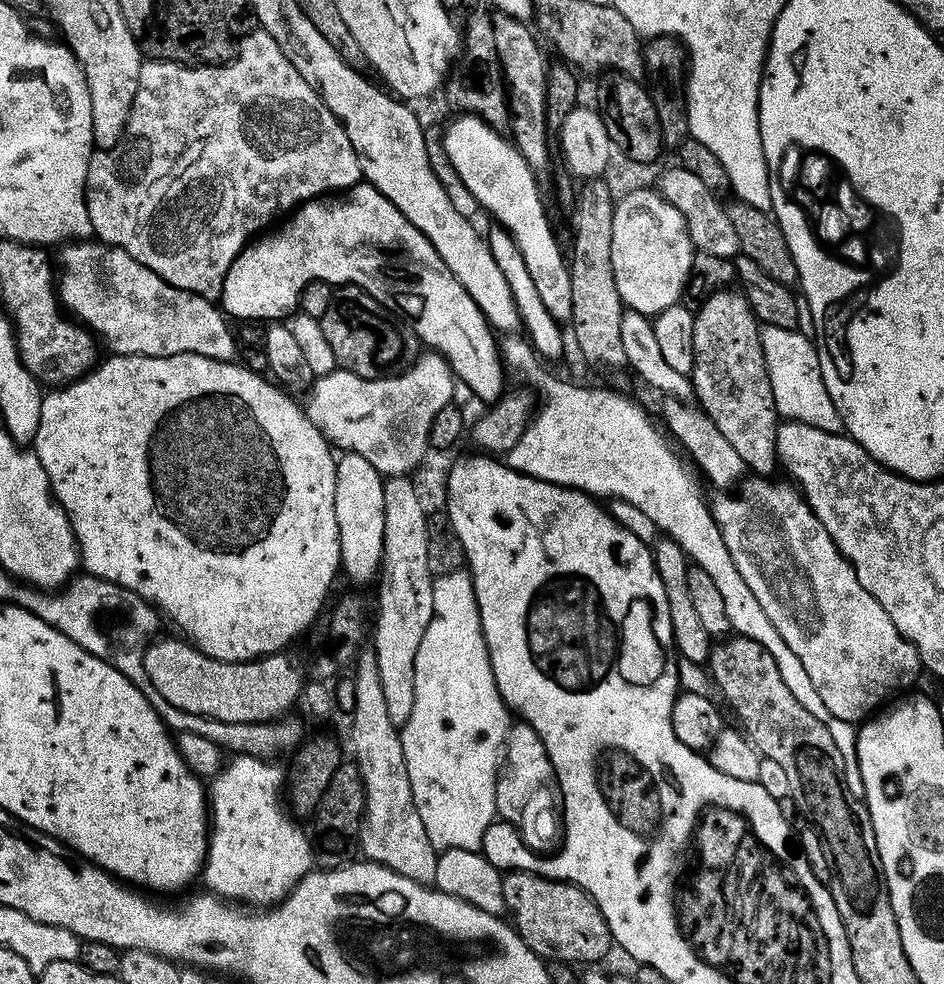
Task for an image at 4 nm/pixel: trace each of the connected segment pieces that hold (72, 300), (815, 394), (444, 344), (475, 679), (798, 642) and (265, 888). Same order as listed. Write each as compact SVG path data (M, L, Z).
M89 238L65 243L61 248L64 249L60 252L60 264L58 260L58 299L102 344L104 339L109 353L173 356L193 352L215 360L237 359L237 337L228 329L225 313L213 301L170 286L154 270L111 244Z
M769 324L761 327L760 336L762 354L765 355L766 370L769 372L779 415L784 420L797 420L818 430L840 432L840 415L834 402L830 402L830 394L826 394L826 382L822 382L815 343L795 328L779 328Z
M361 182L343 194L310 200L295 209L284 222L280 232L269 231L253 239L236 255L230 270L226 270L218 304L233 321L280 322L291 317L297 311L302 290L311 280L360 288L371 294L383 308L395 312L414 330L421 345L439 352L452 367L457 381L463 387L465 384L478 399L487 402L500 399L505 391L502 380L504 364L497 333L462 282L458 282L446 262L442 262L426 234L422 234L422 230L418 230L418 226L414 226L410 218L406 218L406 214L402 214L402 210L398 210L398 206L394 206L394 202L390 202L390 198L383 196L373 184Z
M467 571L451 572L445 576L435 577L433 586L433 617L419 643L417 658L414 660L414 708L410 718L400 728L402 754L406 754L406 774L410 774L410 786L414 794L414 806L418 806L418 818L422 818L422 826L426 826L426 838L438 850L445 848L461 848L462 850L479 849L486 830L497 819L496 815L496 773L502 759L502 749L508 738L510 727L510 709L500 697L498 686L494 682L494 670L490 666L488 647L482 634L482 622L478 614L478 602L474 598L472 578Z
M758 475L745 479L739 485L740 493L737 496L720 494L716 501L714 499L711 501L712 517L722 534L722 542L726 542L726 550L730 550L730 558L734 558L734 566L738 566L738 574L742 574L742 579L745 580L746 586L750 586L754 598L758 598L758 606L762 606L766 618L770 618L774 630L778 630L778 634L782 634L782 642L786 642L786 646L790 646L790 650L794 650L794 658L798 658L798 662L802 662L802 670L806 670L806 678L810 678L810 682L814 682L814 690L818 690L818 698L822 698L826 710L830 710L830 714L834 714L834 718L839 720L863 721L877 711L875 708L883 700L891 701L897 694L908 690L903 690L903 688L910 687L919 678L920 672L922 673L920 655L905 636L898 634L898 626L894 626L894 622L890 622L890 614L886 614L886 610L882 610L882 606L878 606L878 598L874 598L874 594L870 594L858 582L850 562L838 550L834 538L830 538L826 526L822 526L822 522L814 514L814 510L808 505L807 500L791 483L778 479L764 479Z
M236 754L231 758L232 764L225 763L210 784L210 835L202 880L221 898L232 902L251 902L256 906L268 906L283 900L302 877L313 871L314 844L309 833L307 836L286 811L285 801L284 804L280 801L280 795L283 792L285 795L286 792L285 769L283 772L278 765L272 764L276 762L269 762L258 756Z

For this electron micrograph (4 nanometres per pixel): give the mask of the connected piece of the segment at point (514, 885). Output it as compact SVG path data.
M519 870L507 871L501 880L505 909L512 914L510 918L513 927L528 948L541 959L558 962L598 962L607 956L611 947L613 948L614 941L602 912L598 910L591 896L580 887L568 881L550 880L533 872Z

